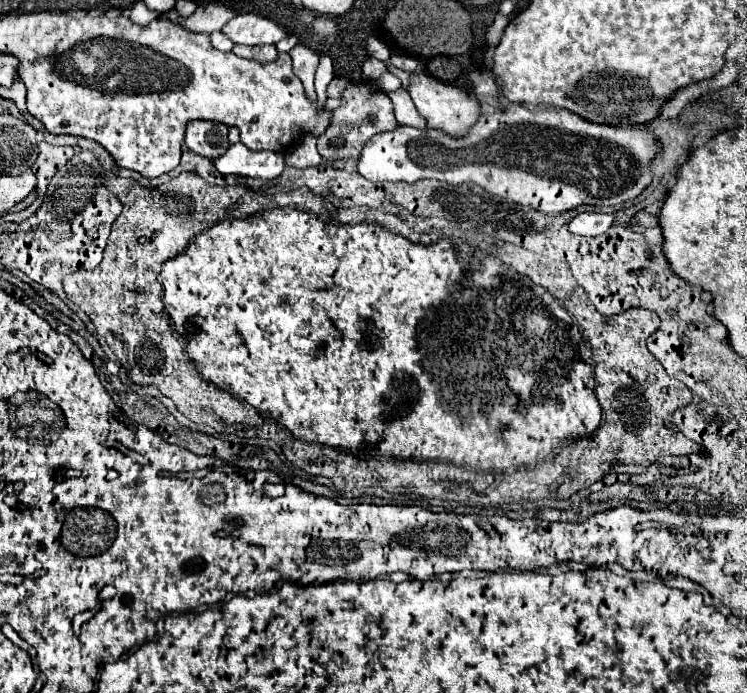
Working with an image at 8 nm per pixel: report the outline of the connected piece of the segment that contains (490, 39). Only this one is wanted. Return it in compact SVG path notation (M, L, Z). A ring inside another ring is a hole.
M496 16L487 30L486 41L488 46L496 46L499 43L499 40L509 22L510 19L507 16Z

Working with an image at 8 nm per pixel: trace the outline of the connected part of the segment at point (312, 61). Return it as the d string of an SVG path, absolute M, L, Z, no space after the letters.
M297 44L297 46L289 52L289 56L293 58L294 74L301 78L309 100L315 103L317 101L317 95L314 88L314 75L317 62L319 62L317 52L313 52L311 48L307 48L307 46L303 46L303 44Z

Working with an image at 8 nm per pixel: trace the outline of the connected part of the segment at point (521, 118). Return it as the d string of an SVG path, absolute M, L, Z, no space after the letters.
M505 104L495 114L479 118L465 136L449 136L437 128L417 130L411 126L399 126L393 132L379 134L365 144L357 172L373 182L417 182L423 178L435 178L449 184L475 182L493 196L513 200L555 216L585 204L613 206L639 196L651 182L649 164L655 150L655 138L639 128L613 128L595 124L569 110L529 110L521 104Z

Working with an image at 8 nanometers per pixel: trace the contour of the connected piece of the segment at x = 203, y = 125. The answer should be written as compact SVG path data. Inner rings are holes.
M191 120L185 130L185 146L199 156L215 160L229 148L227 126L211 120Z

